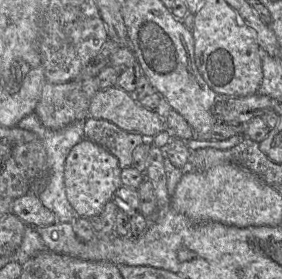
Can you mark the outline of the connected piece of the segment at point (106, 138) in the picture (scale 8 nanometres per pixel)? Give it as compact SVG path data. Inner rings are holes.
M87 118L83 130L84 138L97 143L114 155L121 169L132 166L134 149L146 141L141 134L122 130L104 119Z

